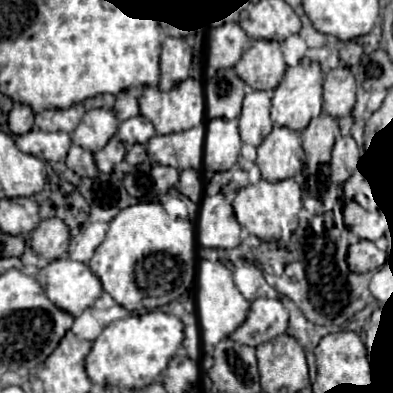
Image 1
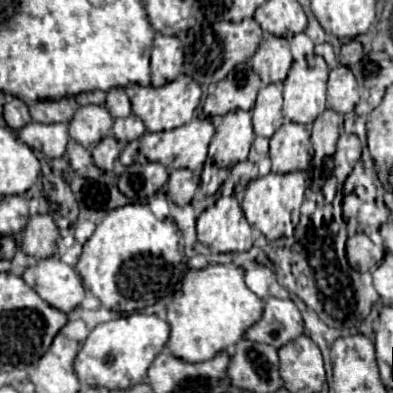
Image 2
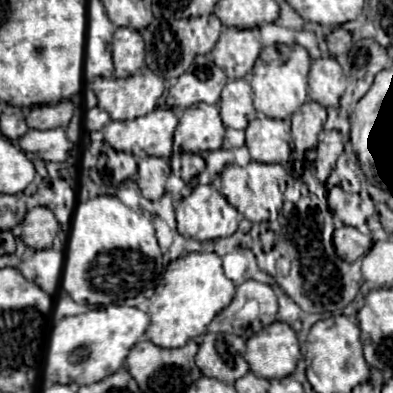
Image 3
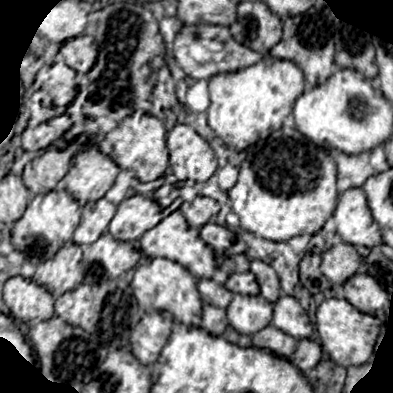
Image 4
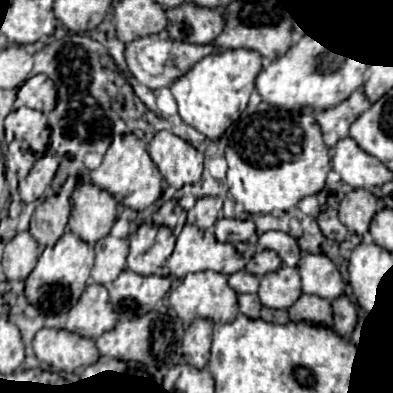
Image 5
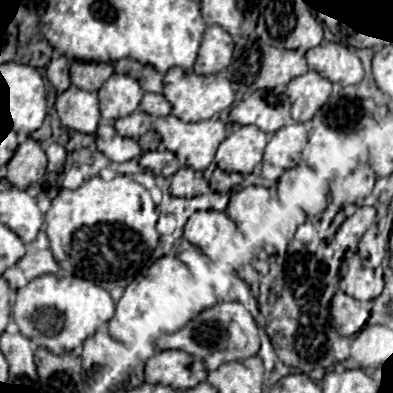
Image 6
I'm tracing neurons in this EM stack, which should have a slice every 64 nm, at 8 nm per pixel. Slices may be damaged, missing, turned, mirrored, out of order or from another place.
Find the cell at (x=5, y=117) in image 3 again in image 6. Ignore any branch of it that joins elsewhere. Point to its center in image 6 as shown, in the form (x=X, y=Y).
(x=57, y=72)

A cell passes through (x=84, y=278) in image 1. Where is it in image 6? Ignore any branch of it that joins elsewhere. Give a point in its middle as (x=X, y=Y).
(x=16, y=210)

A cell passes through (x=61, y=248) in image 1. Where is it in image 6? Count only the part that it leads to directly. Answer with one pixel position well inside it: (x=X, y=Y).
(x=29, y=164)

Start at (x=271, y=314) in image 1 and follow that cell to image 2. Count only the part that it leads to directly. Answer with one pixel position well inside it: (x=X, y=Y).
(x=283, y=320)

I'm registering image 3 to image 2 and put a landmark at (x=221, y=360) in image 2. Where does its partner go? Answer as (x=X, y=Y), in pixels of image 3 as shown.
(x=193, y=349)

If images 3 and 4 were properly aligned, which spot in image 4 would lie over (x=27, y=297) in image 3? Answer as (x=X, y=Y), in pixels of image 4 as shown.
(x=388, y=212)

